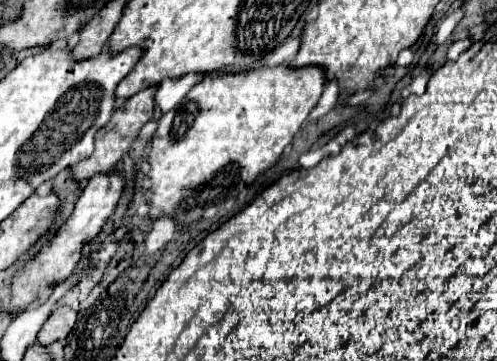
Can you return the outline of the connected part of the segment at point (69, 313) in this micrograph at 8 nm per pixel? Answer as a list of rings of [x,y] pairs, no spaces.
[[[65,305],[55,307],[53,313],[49,315],[49,319],[45,321],[45,325],[41,327],[37,341],[41,345],[51,345],[57,339],[65,339],[75,325],[75,317],[77,317],[77,313],[71,307],[65,307]]]

